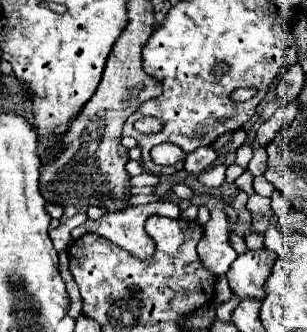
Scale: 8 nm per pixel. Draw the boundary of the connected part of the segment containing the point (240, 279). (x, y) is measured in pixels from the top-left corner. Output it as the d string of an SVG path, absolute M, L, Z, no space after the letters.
M262 248L258 252L246 250L240 254L226 274L232 292L240 298L264 298L266 294L262 286L270 274L274 258L274 252L268 248Z

